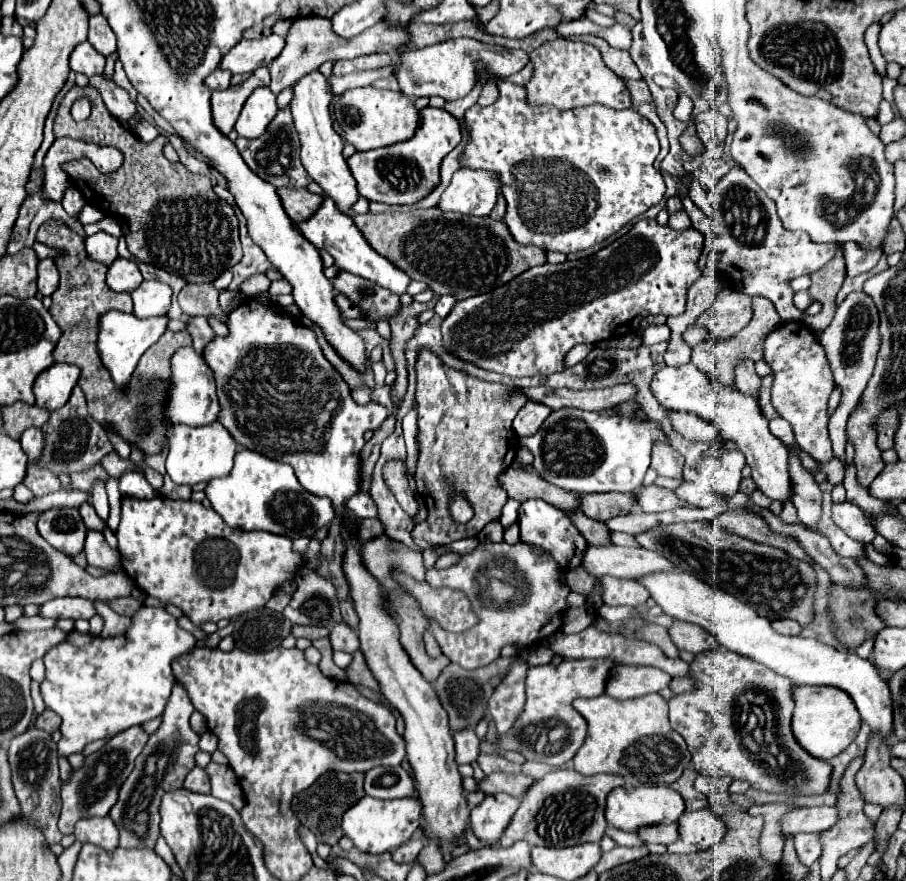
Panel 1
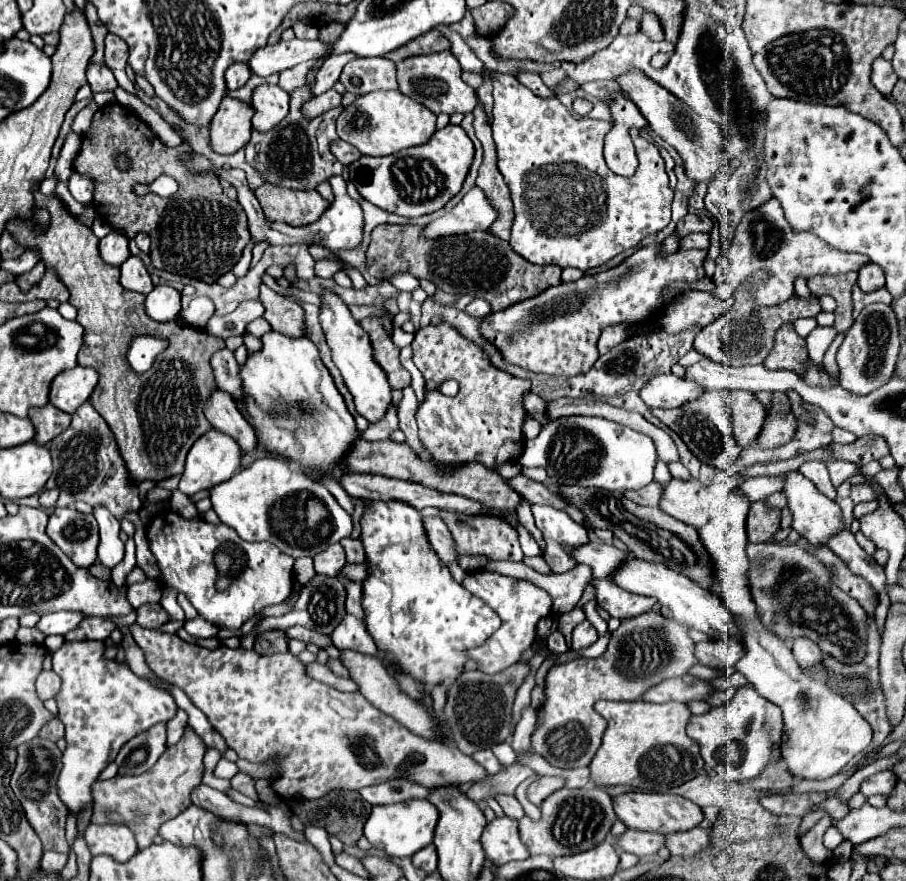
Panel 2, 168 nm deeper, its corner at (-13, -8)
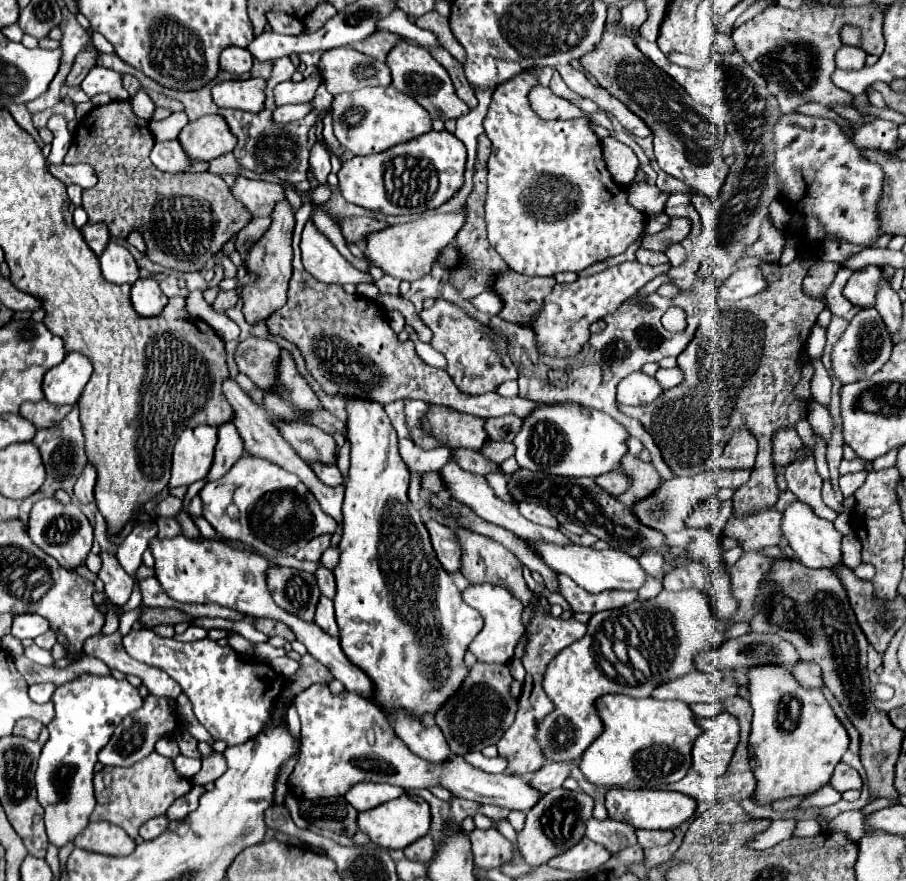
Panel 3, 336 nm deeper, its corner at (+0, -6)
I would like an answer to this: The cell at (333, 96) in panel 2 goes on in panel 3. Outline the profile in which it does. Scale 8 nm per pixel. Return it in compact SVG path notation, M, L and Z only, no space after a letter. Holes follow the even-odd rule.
M302 103L302 105L284 105L284 107L276 107L272 113L272 121L284 125L296 119L302 119L306 113L310 111L310 103Z

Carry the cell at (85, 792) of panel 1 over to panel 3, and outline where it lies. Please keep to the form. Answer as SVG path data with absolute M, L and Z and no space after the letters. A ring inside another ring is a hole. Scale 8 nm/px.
M148 695L144 699L144 705L140 709L136 709L136 713L130 713L128 717L124 717L124 721L116 727L114 735L110 737L108 745L98 753L98 761L102 765L122 765L122 767L130 767L136 761L144 759L146 755L150 755L154 751L154 745L160 737L172 735L178 729L178 721L176 715L172 711L172 703L166 697L154 697Z

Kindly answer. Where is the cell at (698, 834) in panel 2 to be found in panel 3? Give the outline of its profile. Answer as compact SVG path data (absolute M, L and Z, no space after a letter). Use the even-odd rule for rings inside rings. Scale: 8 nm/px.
M638 829L636 831L636 837L638 837L638 843L646 849L646 847L656 847L656 845L666 845L672 841L672 831L644 831L644 829Z

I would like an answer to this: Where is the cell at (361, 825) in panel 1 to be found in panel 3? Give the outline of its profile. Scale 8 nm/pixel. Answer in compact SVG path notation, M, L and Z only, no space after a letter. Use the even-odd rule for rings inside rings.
M402 795L398 799L392 799L380 807L374 807L366 813L358 815L358 829L366 833L376 845L384 849L404 849L416 839L424 837L430 829L430 805L416 795Z

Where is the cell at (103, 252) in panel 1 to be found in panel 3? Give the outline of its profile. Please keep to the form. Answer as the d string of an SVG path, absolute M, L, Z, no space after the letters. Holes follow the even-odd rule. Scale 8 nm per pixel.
M86 223L82 227L82 235L84 235L88 247L96 255L100 255L106 249L108 241L110 241L110 233L108 233L108 227L104 223Z

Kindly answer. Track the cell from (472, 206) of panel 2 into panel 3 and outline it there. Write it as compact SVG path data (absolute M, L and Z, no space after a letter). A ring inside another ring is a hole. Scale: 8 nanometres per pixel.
M464 209L448 215L430 215L418 221L392 225L376 233L368 233L368 239L364 239L364 257L380 267L386 275L404 279L404 281L416 281L424 277L432 263L438 257L438 251L442 251L446 245L450 245L460 231L460 225L464 225Z

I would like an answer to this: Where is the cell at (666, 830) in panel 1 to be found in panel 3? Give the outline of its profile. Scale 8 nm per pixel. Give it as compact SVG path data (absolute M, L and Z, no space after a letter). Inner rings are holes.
M594 817L588 819L586 823L586 831L584 835L588 839L592 839L594 843L600 843L602 847L606 847L610 853L618 853L624 847L636 845L636 835L634 835L634 827L628 823L620 823L614 819L604 819L598 821Z

